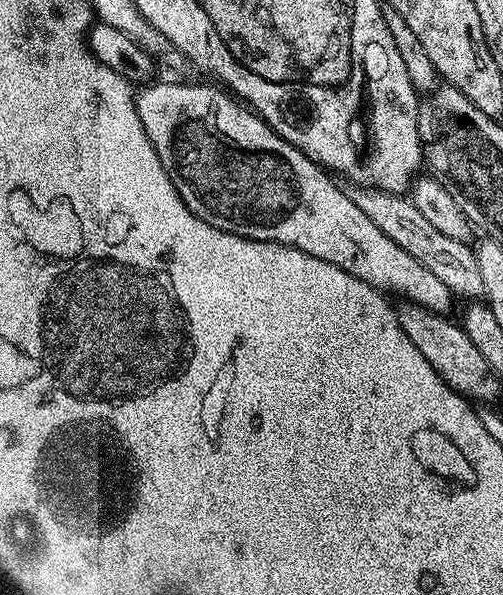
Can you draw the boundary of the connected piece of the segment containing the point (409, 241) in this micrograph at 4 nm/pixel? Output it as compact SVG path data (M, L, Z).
M369 187L351 188L349 195L352 203L356 203L356 207L360 207L360 211L364 211L364 215L368 215L368 219L372 219L372 223L376 223L376 227L380 227L380 231L384 235L388 235L388 239L392 239L392 243L396 243L396 247L404 247L404 251L408 251L408 255L412 255L412 259L416 259L416 263L428 267L428 271L432 271L432 275L436 275L436 279L440 279L440 283L444 283L444 287L448 287L455 298L478 299L483 296L475 250L467 242L448 239L448 235L444 235L437 227L431 227L428 219L424 219L424 215L420 212L420 207L416 207L409 196Z

